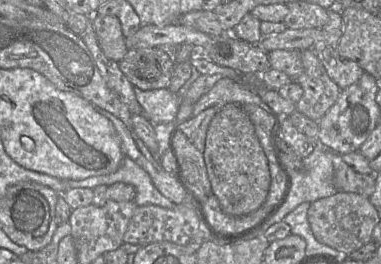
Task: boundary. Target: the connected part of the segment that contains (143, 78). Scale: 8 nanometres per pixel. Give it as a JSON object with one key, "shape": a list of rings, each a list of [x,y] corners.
{"shape":[[[139,48],[127,50],[119,67],[134,88],[147,91],[169,87],[174,62],[163,49]]]}

